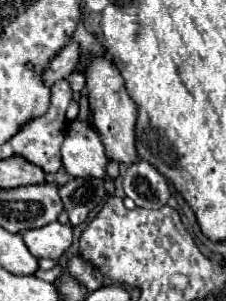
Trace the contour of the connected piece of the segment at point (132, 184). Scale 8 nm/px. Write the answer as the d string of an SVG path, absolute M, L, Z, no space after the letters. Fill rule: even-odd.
M146 161L126 167L124 191L138 207L144 209L160 209L172 195L168 181Z

